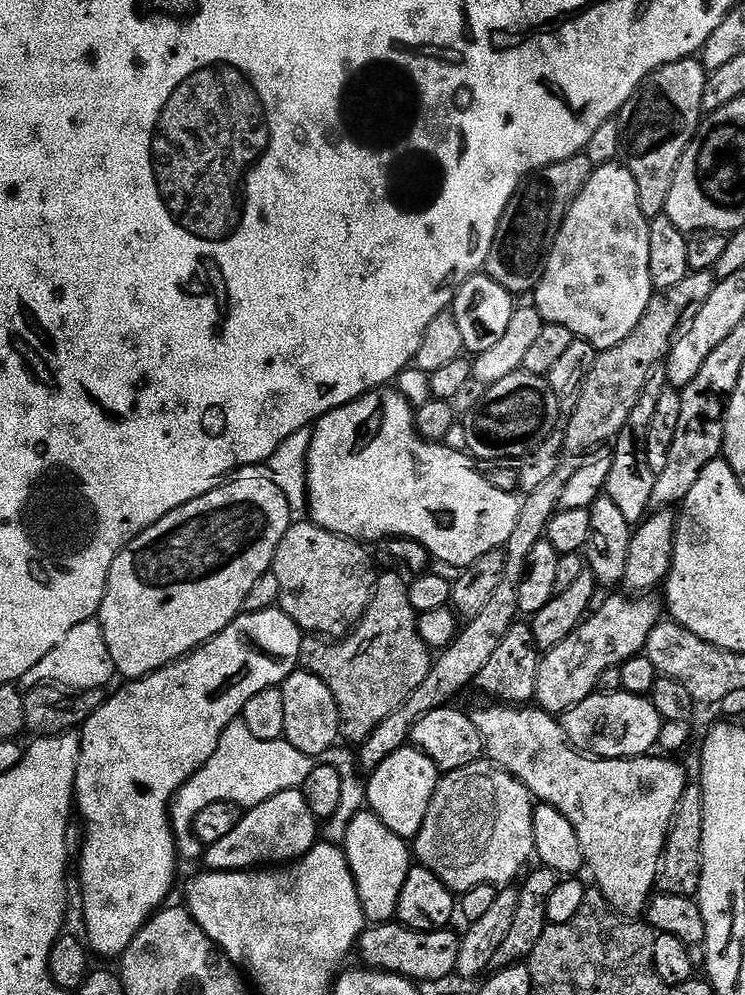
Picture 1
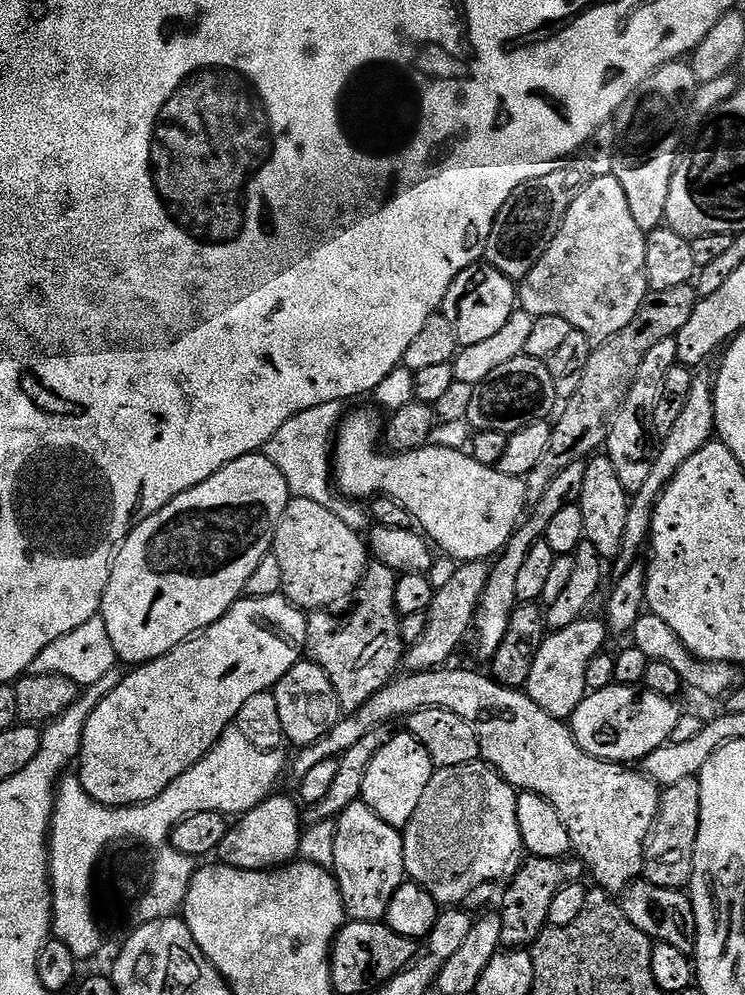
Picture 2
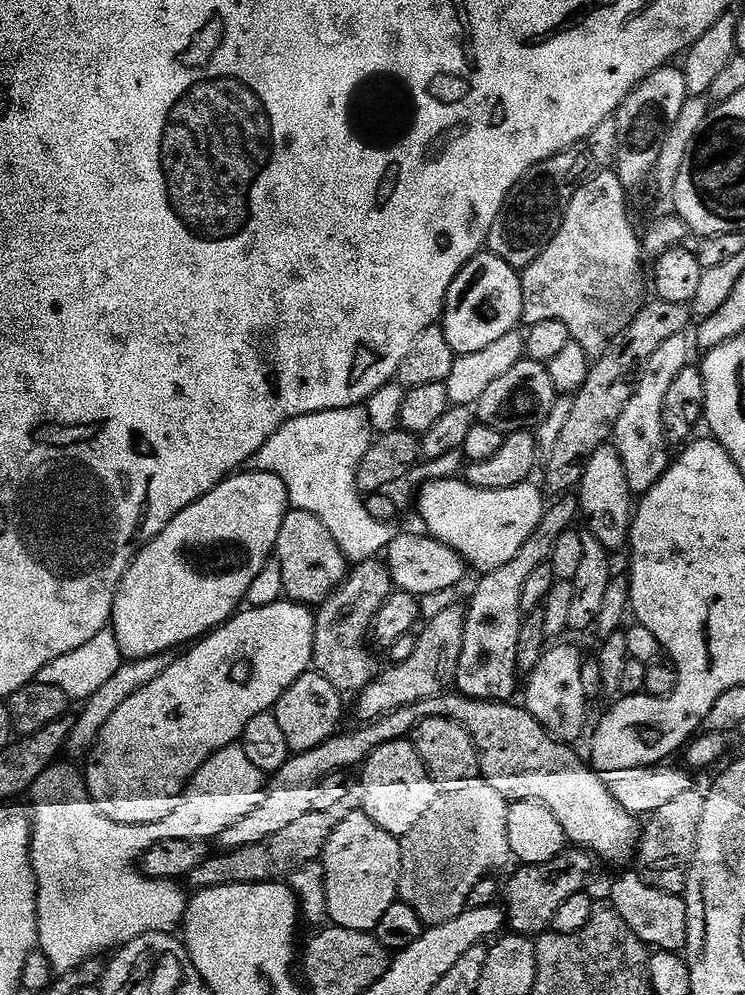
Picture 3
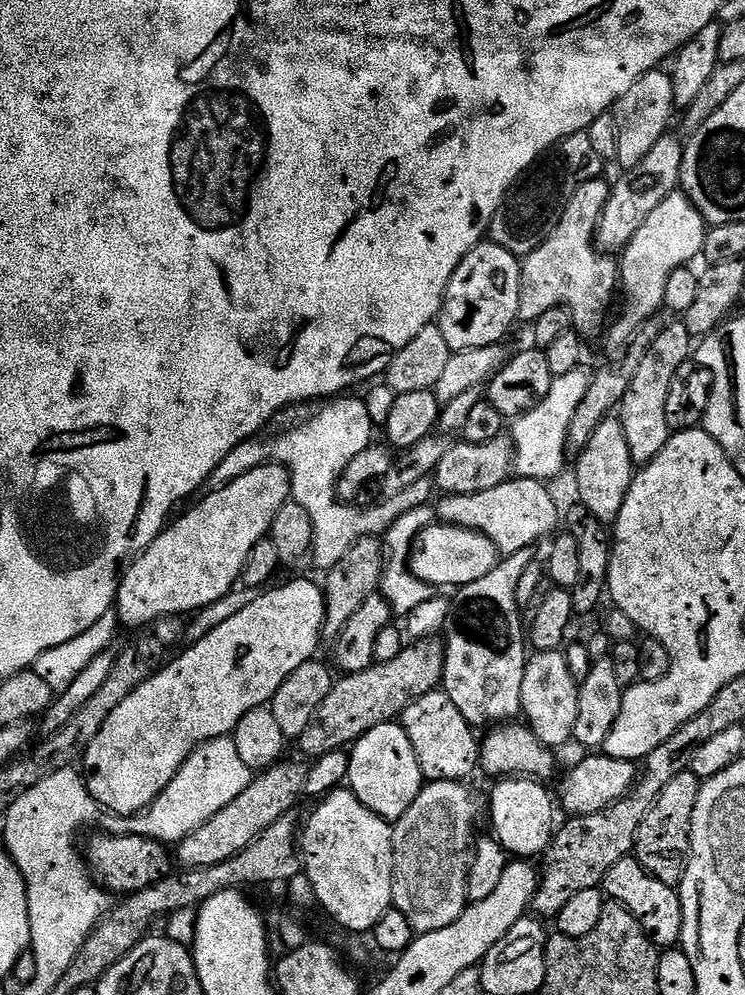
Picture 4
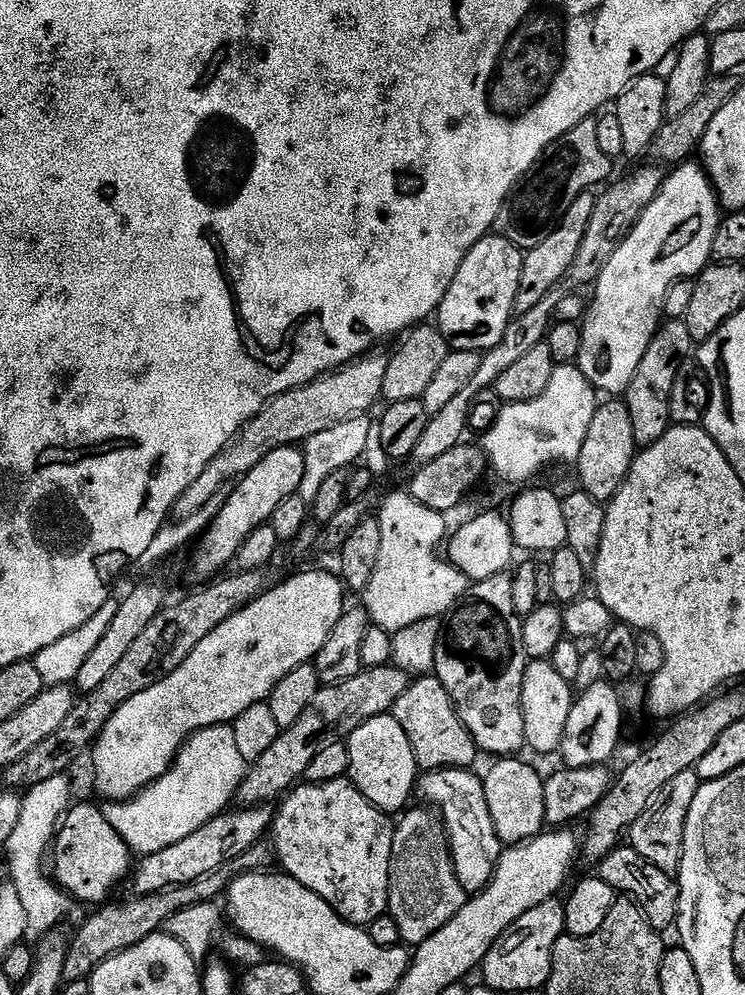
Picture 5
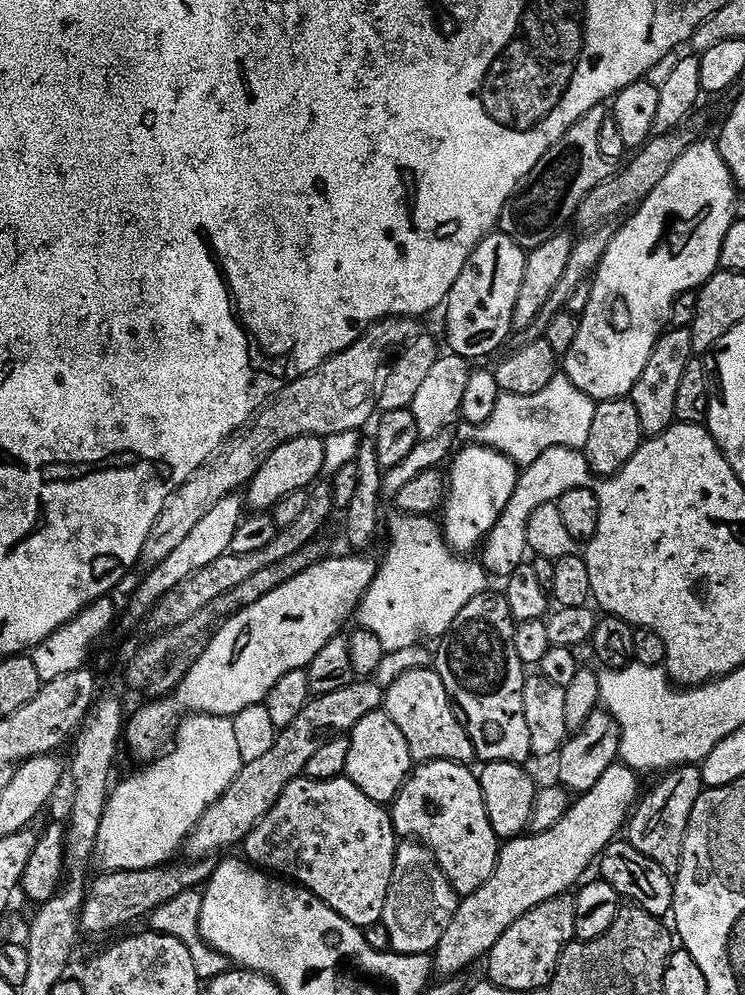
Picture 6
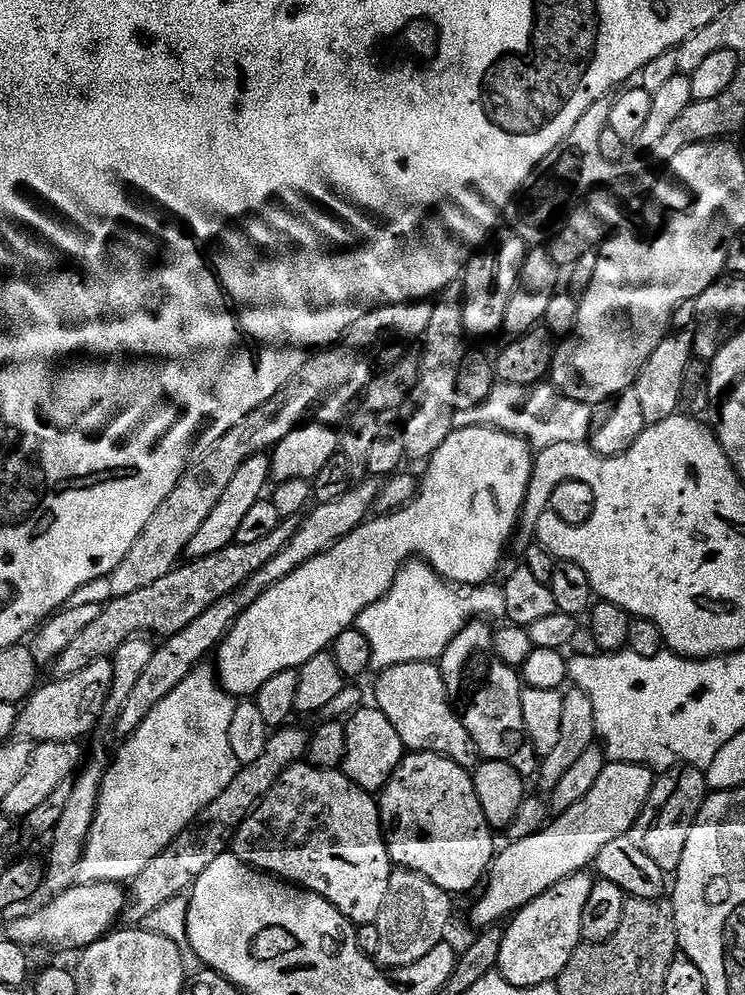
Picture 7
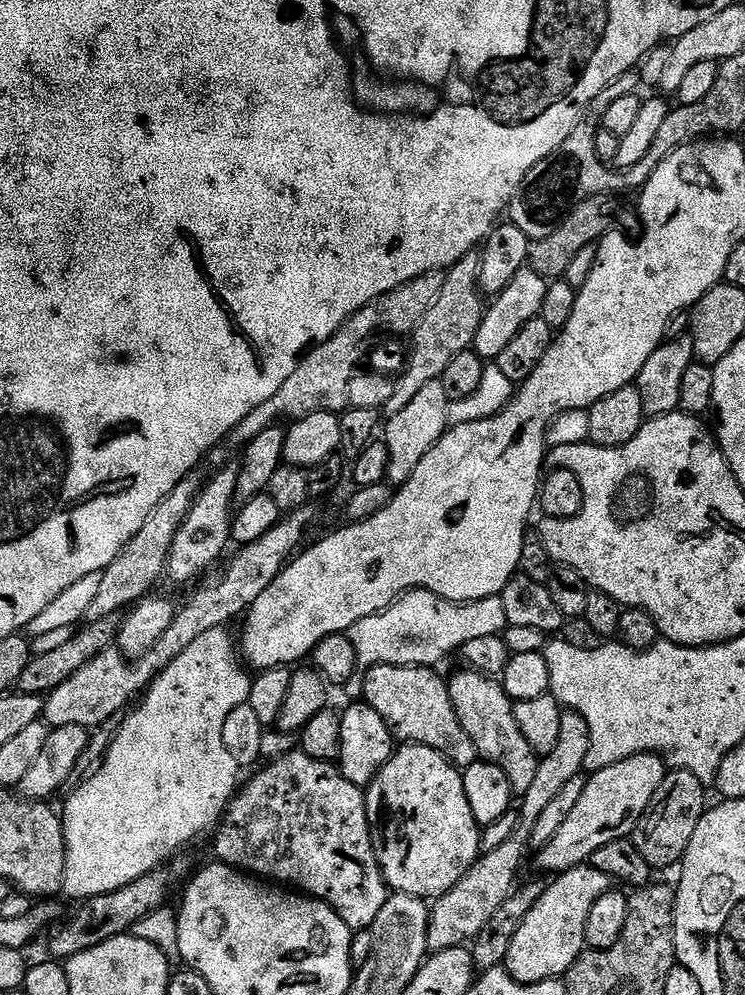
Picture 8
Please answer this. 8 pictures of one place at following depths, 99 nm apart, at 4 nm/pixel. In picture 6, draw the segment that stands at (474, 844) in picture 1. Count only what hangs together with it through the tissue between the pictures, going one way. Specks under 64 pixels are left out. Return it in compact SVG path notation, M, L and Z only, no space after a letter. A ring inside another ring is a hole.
M420 842L401 843L396 849L394 874L390 874L390 890L386 894L382 921L390 934L391 951L402 954L435 953L460 902L461 897L452 889L442 866L438 866L435 854Z

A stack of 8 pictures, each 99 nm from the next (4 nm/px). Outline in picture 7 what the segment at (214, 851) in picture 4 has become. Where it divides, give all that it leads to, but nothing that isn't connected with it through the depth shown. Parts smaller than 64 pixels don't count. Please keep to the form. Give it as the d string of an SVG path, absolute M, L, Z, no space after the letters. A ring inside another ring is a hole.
M77 882L65 892L45 899L44 908L14 917L4 928L3 939L18 942L29 950L45 944L48 948L61 948L64 952L79 954L121 923L124 908L128 905L128 892L122 889L120 884Z

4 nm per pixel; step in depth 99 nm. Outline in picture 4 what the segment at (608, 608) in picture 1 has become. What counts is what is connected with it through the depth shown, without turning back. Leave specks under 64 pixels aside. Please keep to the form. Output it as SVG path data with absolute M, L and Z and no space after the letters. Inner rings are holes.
M563 651L536 652L527 657L522 678L522 716L545 748L557 750L573 739L572 731L578 722L579 693Z

